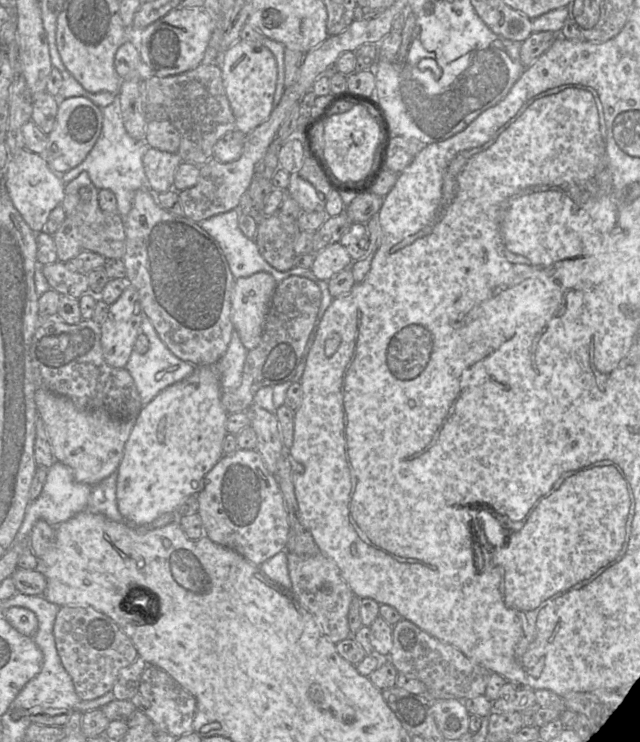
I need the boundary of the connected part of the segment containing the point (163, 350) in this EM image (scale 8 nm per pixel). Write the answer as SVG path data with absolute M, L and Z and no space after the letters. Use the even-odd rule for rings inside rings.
M145 315L142 317L141 333L147 336L149 349L145 354L139 354L133 350L125 368L135 382L141 403L147 405L162 390L189 376L196 366L176 357L160 339L151 321Z

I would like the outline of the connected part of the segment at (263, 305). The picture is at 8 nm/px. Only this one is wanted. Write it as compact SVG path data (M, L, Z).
M262 271L234 282L231 321L247 350L256 348L261 341L265 317L277 284L271 274Z

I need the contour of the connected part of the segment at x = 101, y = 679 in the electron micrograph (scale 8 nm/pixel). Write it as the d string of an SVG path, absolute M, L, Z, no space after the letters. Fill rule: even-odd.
M61 607L55 619L53 634L62 665L83 701L100 698L112 691L120 670L139 656L133 642L119 626L93 607Z

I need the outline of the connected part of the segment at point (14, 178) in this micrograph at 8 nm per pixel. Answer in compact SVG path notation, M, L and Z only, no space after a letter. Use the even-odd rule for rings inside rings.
M22 150L10 154L4 168L4 177L9 197L24 221L34 232L45 230L49 214L64 199L65 184L61 175L54 172L41 155Z

